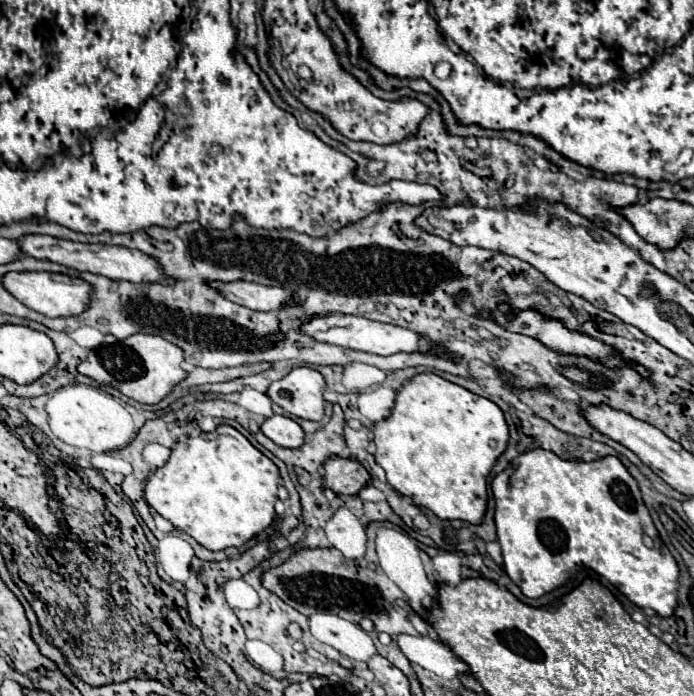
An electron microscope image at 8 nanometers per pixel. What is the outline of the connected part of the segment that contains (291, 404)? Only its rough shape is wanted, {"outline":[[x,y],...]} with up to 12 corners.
{"outline":[[292,368],[268,388],[286,412],[306,420],[324,416],[324,376]]}

